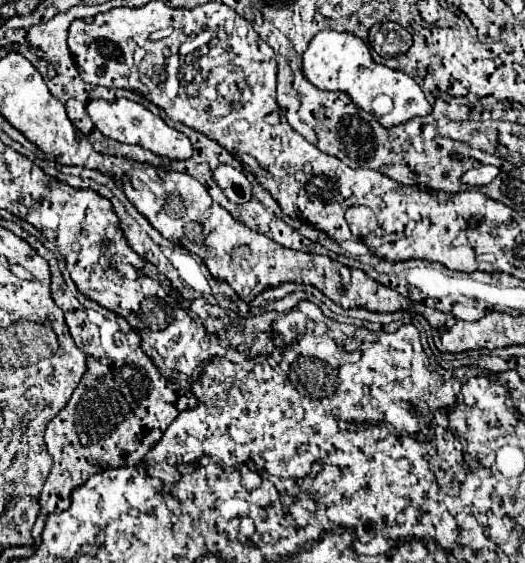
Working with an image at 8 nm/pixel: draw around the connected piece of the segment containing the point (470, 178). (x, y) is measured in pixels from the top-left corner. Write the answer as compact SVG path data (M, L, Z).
M482 165L482 167L478 167L478 169L466 171L466 173L460 177L460 181L462 181L464 185L482 187L482 185L488 185L494 177L498 177L498 173L500 173L498 167L494 167L494 165Z

